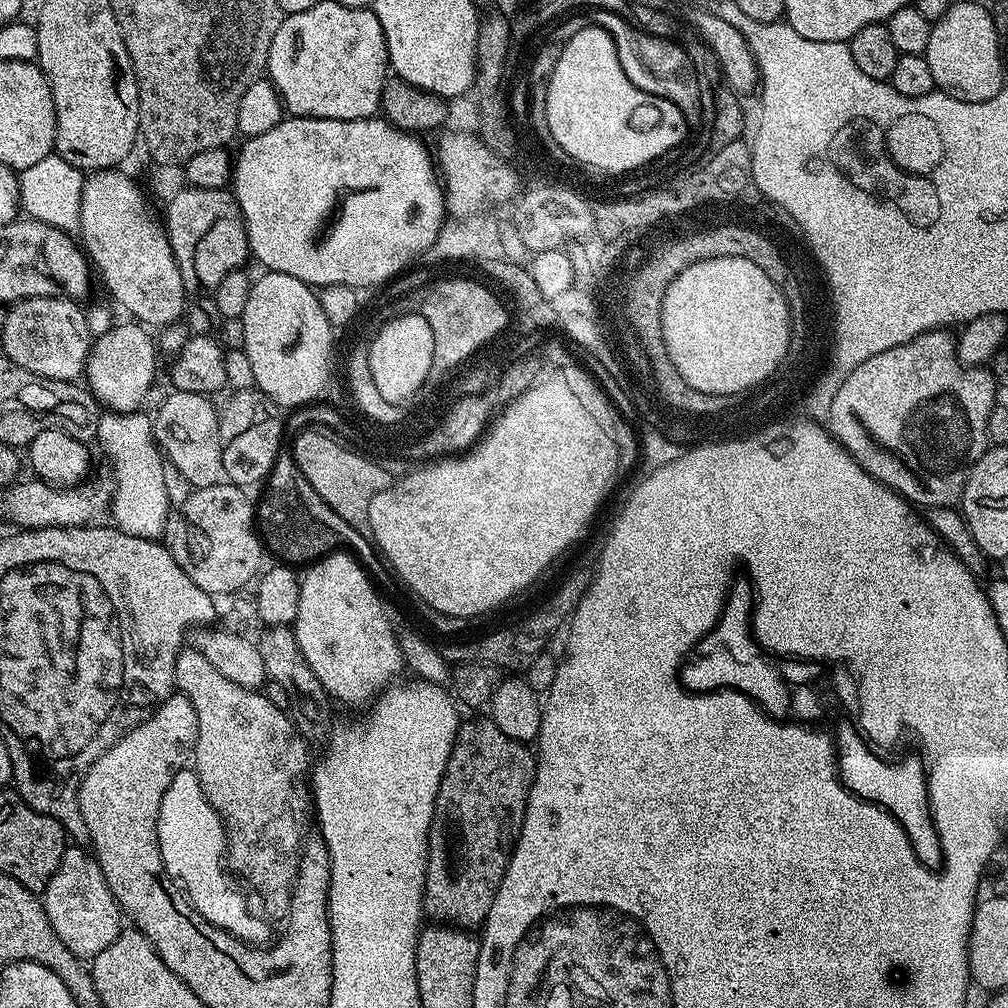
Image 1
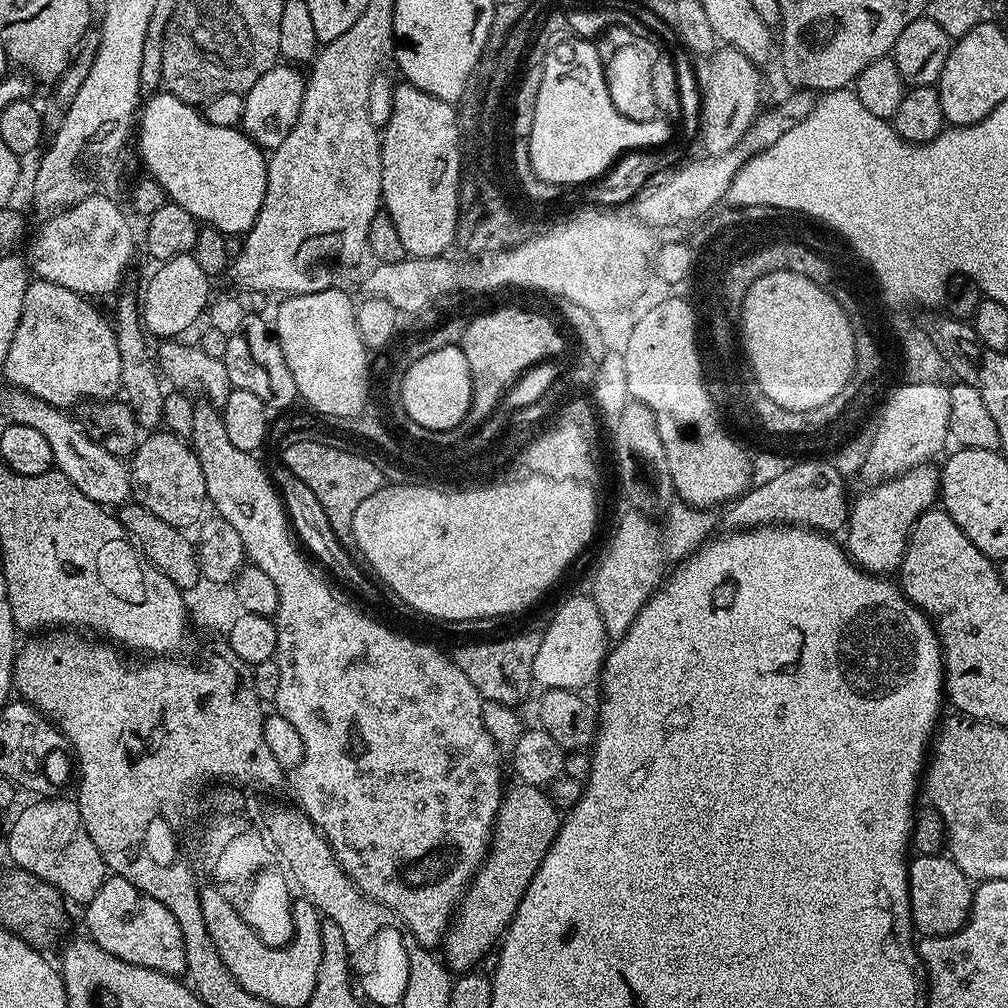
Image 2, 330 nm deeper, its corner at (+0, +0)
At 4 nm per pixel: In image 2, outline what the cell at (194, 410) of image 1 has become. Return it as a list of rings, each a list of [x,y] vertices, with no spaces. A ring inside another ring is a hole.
[[[156,430],[144,437],[130,457],[135,503],[150,510],[150,514],[158,514],[162,522],[170,522],[170,526],[188,530],[192,523],[195,525],[205,515],[204,504],[206,508],[209,503],[206,478],[196,453],[187,439],[167,430]]]

